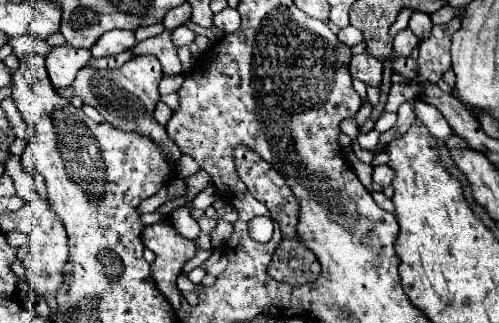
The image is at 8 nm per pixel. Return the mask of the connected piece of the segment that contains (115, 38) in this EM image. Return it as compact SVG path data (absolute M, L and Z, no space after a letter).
M117 29L117 31L109 31L105 35L101 35L101 41L97 41L97 45L93 45L91 53L93 57L107 57L107 55L117 55L121 51L129 51L137 45L135 33L129 29Z

